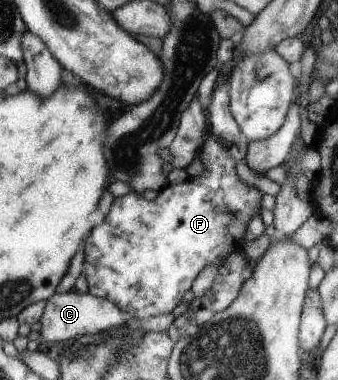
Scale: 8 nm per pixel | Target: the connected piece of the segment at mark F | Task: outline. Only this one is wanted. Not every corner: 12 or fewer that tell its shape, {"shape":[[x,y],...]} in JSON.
{"shape":[[206,139],[201,175],[114,198],[86,238],[91,293],[173,313],[241,249],[263,192]]}

